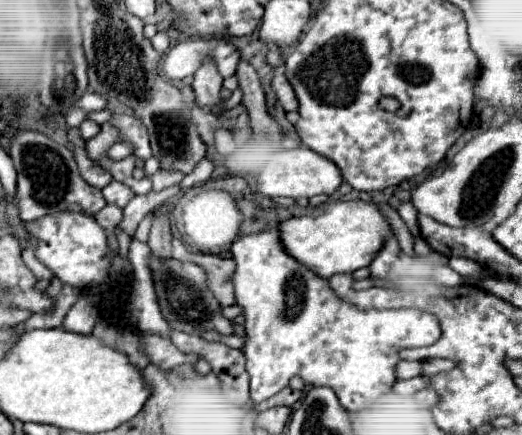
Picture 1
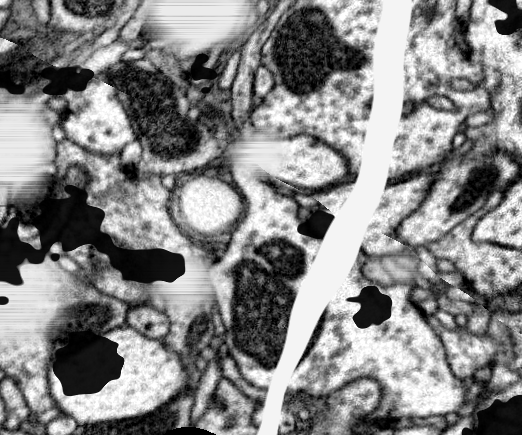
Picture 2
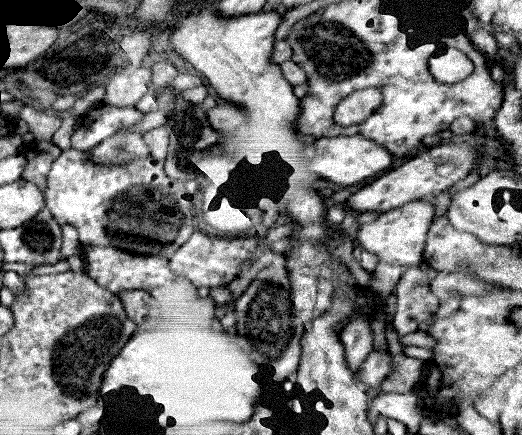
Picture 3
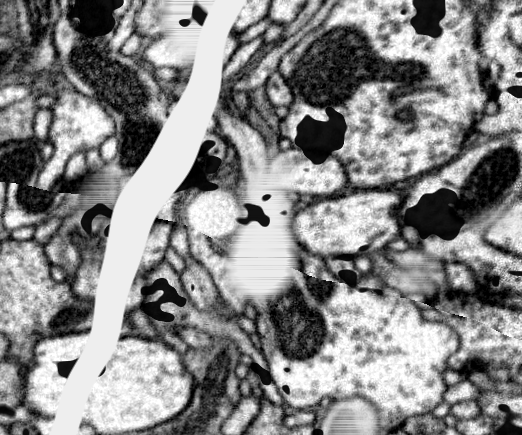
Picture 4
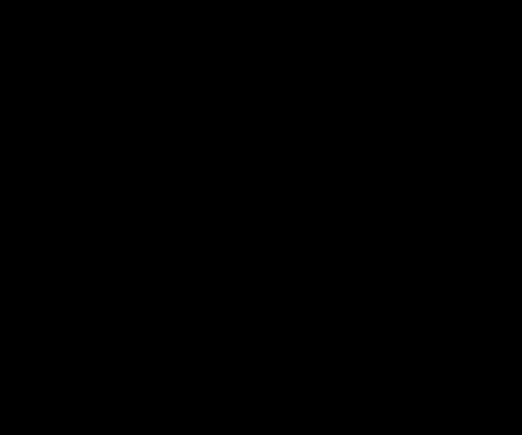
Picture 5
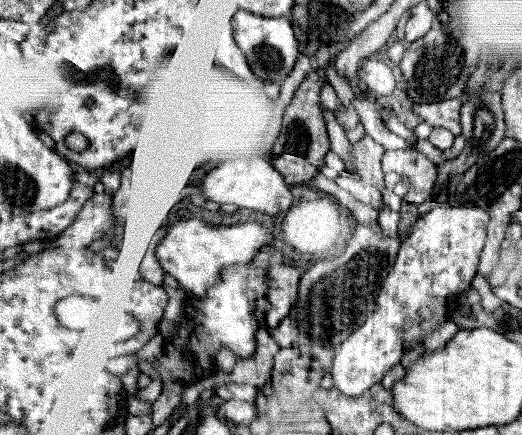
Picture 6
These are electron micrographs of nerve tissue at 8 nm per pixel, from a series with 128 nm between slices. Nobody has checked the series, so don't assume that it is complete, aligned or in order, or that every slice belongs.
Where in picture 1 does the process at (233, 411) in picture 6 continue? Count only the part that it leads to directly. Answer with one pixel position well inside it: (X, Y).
(274, 420)

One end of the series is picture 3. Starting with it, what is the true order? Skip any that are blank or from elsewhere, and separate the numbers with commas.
3, 2, 4, 1, 6

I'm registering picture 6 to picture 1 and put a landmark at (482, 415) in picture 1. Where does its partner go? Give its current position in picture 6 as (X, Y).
(16, 405)

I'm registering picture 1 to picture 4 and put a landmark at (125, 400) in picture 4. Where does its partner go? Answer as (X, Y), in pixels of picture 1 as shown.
(98, 392)

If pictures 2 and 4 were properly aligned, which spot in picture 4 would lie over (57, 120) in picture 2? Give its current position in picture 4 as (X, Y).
(33, 109)

